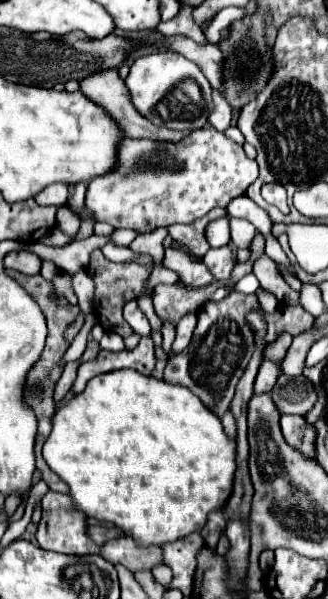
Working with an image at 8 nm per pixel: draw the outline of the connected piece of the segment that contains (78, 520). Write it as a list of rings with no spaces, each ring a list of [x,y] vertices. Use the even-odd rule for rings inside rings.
[[[47,491],[47,495],[43,497],[41,503],[43,503],[43,517],[39,521],[39,529],[37,529],[37,535],[35,535],[41,549],[67,553],[67,555],[95,555],[95,553],[101,551],[101,547],[95,545],[87,537],[87,521],[85,521],[87,517],[71,501],[71,495]]]

